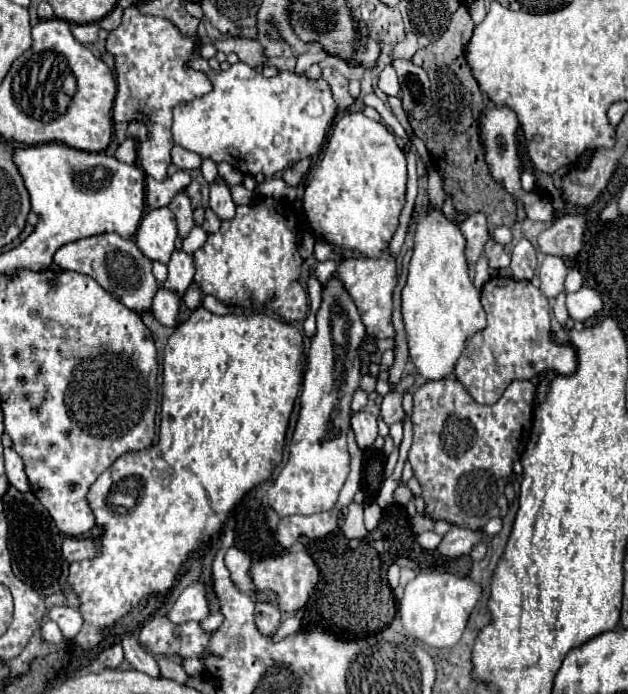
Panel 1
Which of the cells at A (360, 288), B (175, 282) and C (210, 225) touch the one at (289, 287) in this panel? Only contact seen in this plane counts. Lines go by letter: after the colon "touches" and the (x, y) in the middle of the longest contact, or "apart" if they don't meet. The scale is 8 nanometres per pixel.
A: apart
B: touches (194, 268)
C: touches (217, 230)

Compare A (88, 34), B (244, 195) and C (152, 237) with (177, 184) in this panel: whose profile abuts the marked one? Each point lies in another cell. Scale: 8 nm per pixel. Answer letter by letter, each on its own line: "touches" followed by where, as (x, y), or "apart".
A: apart
B: apart
C: touches (158, 207)

